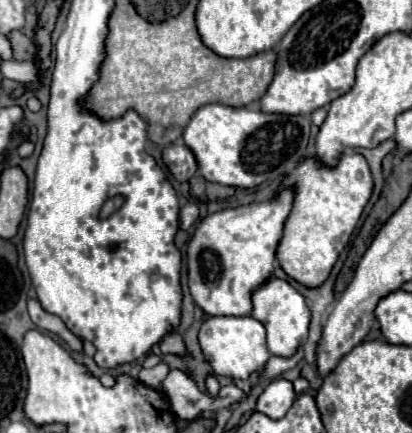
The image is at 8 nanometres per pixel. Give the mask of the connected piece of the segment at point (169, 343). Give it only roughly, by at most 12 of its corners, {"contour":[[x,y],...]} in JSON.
{"contour":[[177,331],[165,335],[159,347],[165,355],[187,355],[185,343]]}

